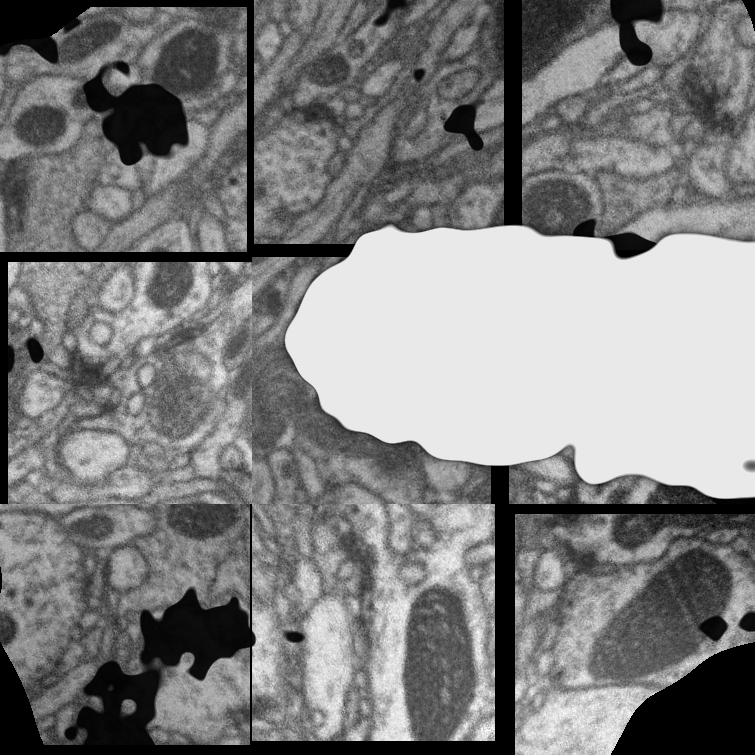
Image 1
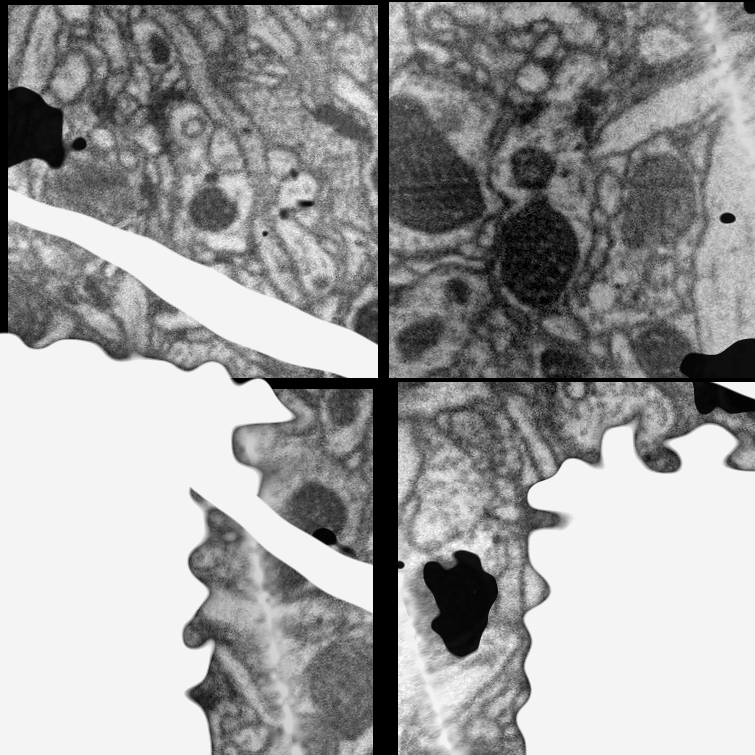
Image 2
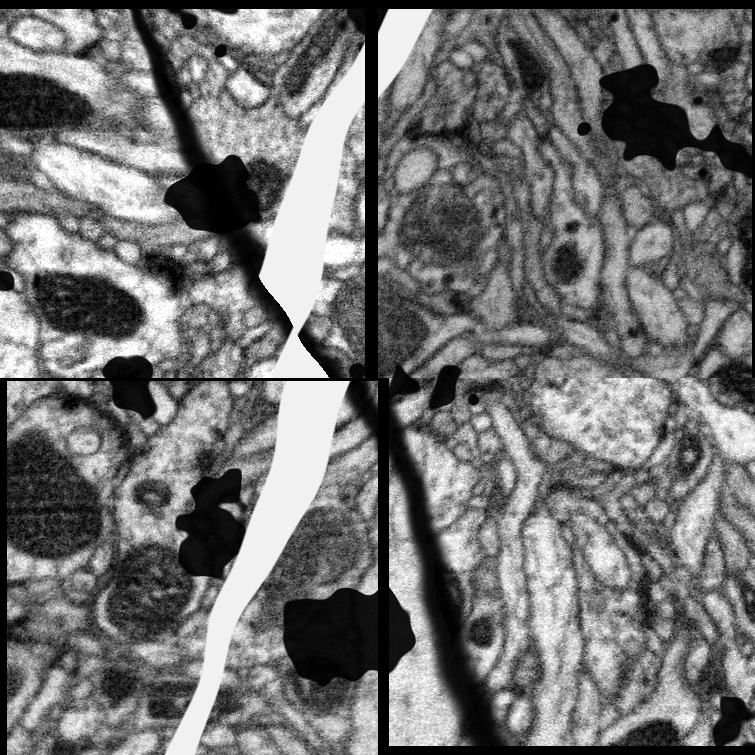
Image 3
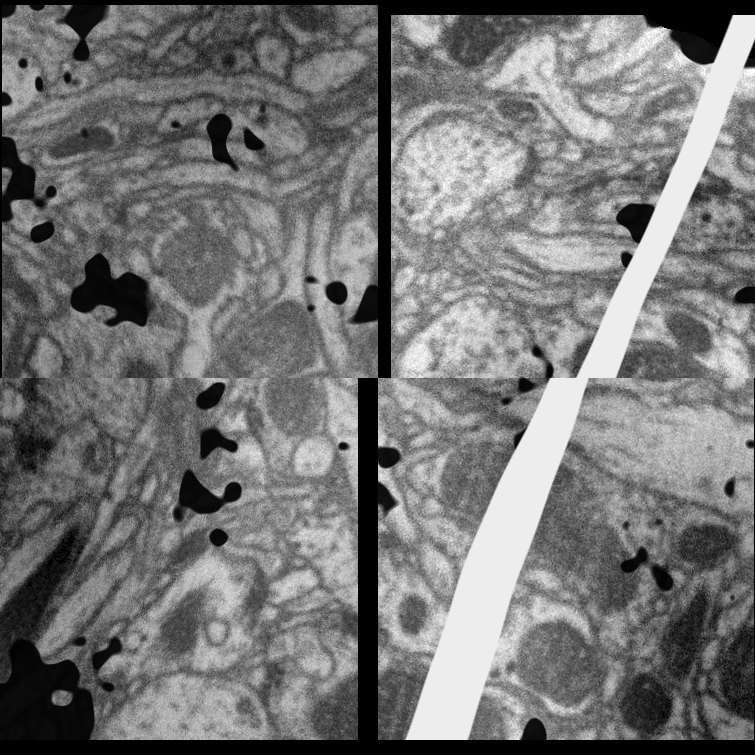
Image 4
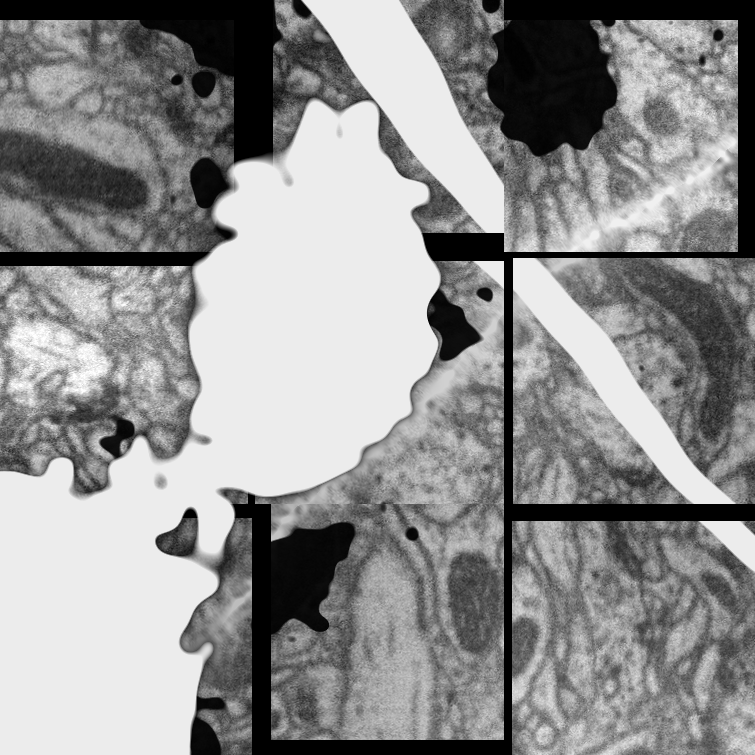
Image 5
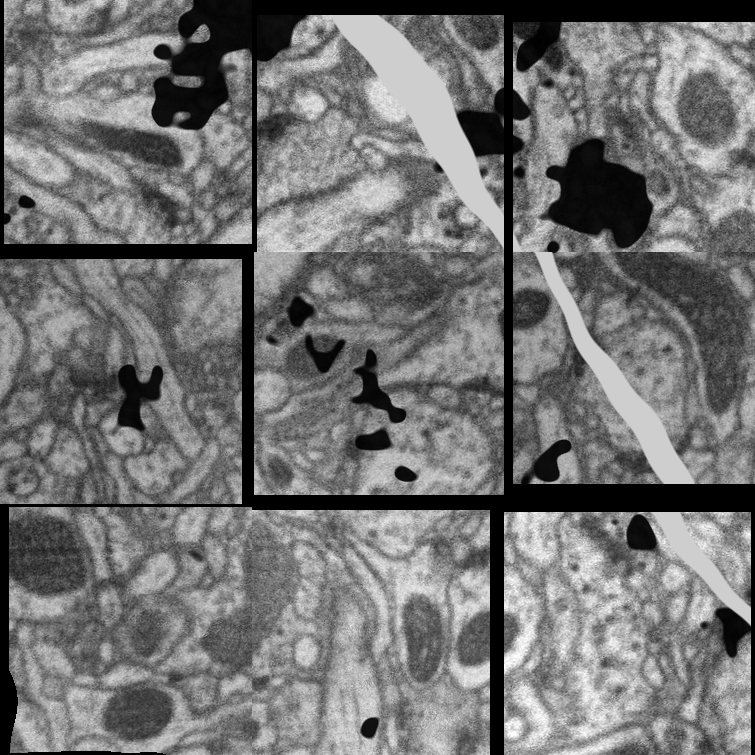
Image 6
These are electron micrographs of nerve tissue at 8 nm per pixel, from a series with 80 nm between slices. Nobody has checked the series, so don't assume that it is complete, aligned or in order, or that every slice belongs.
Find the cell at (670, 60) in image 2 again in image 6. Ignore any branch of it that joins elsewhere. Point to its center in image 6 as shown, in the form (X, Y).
(266, 389)

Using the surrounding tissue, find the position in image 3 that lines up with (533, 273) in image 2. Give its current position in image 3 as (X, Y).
(145, 605)

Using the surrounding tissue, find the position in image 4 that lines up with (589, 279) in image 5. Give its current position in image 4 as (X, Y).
(320, 173)

